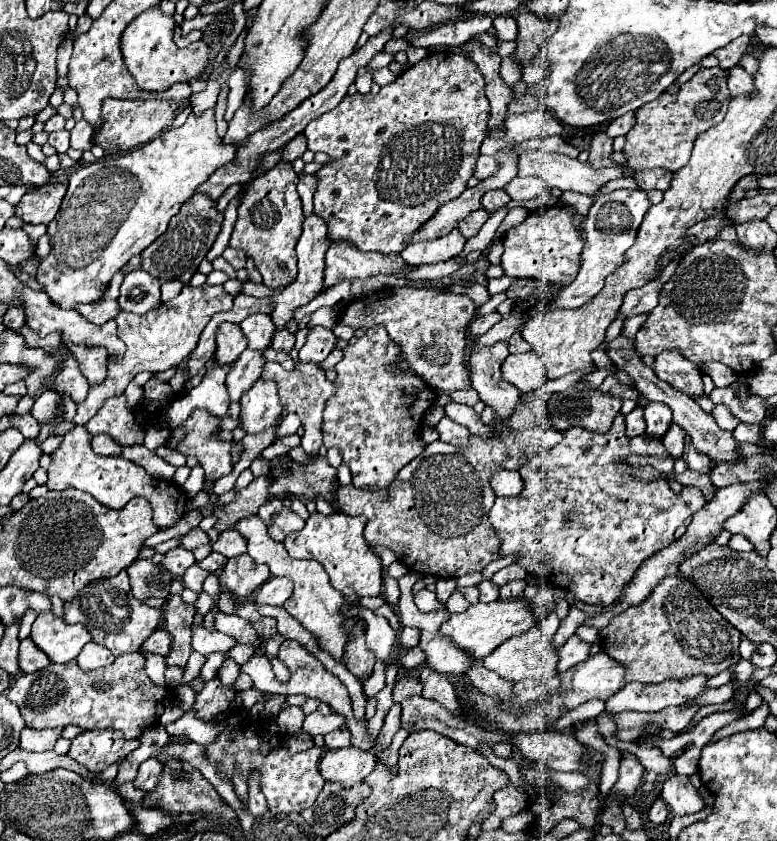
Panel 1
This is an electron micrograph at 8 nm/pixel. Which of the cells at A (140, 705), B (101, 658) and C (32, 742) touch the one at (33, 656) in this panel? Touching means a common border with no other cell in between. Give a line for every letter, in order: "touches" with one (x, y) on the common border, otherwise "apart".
A: touches (37, 670)
B: apart
C: apart

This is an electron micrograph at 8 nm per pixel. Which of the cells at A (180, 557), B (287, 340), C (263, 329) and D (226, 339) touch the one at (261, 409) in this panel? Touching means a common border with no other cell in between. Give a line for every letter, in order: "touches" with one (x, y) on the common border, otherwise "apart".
A: apart
B: apart
C: apart
D: apart

